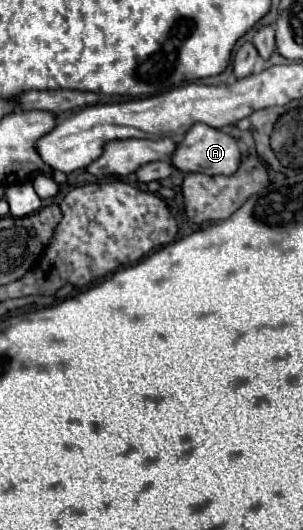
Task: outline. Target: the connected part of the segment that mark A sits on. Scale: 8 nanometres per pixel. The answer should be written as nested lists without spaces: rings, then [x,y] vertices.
[[[194,124],[188,132],[186,138],[178,144],[178,150],[172,154],[172,164],[182,170],[182,172],[202,172],[208,176],[230,176],[238,170],[242,162],[242,152],[238,148],[238,142],[234,136],[228,132],[222,132],[218,128],[206,126],[206,124]]]

